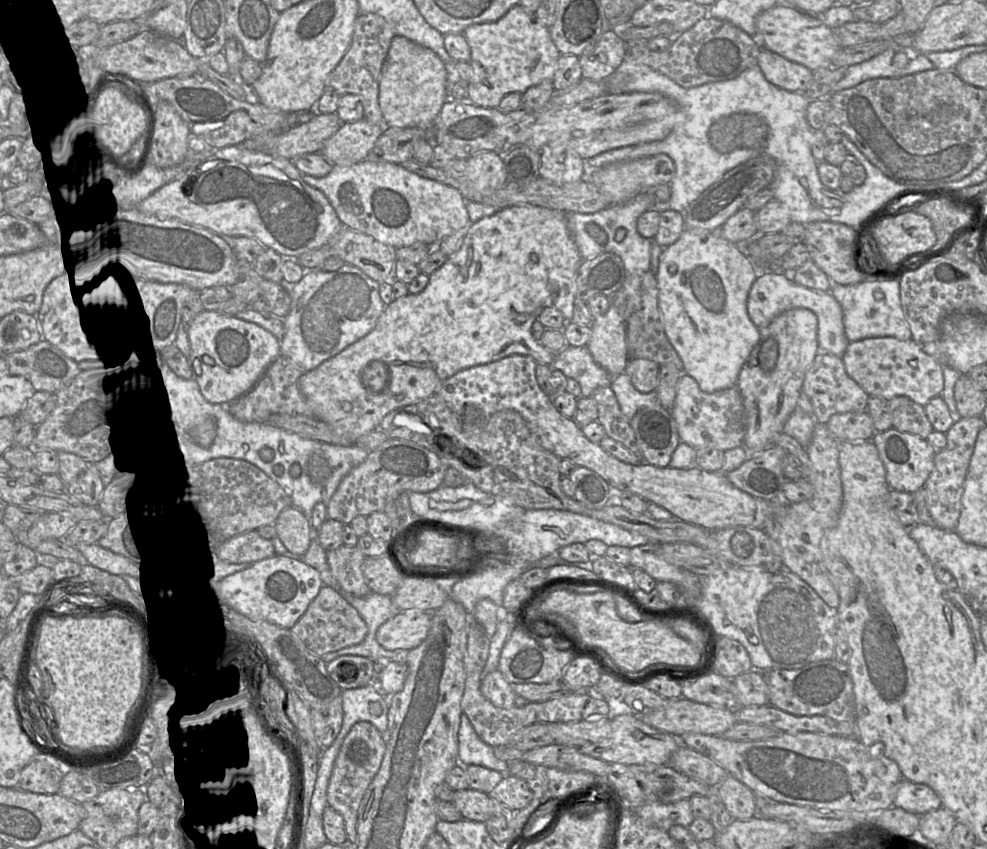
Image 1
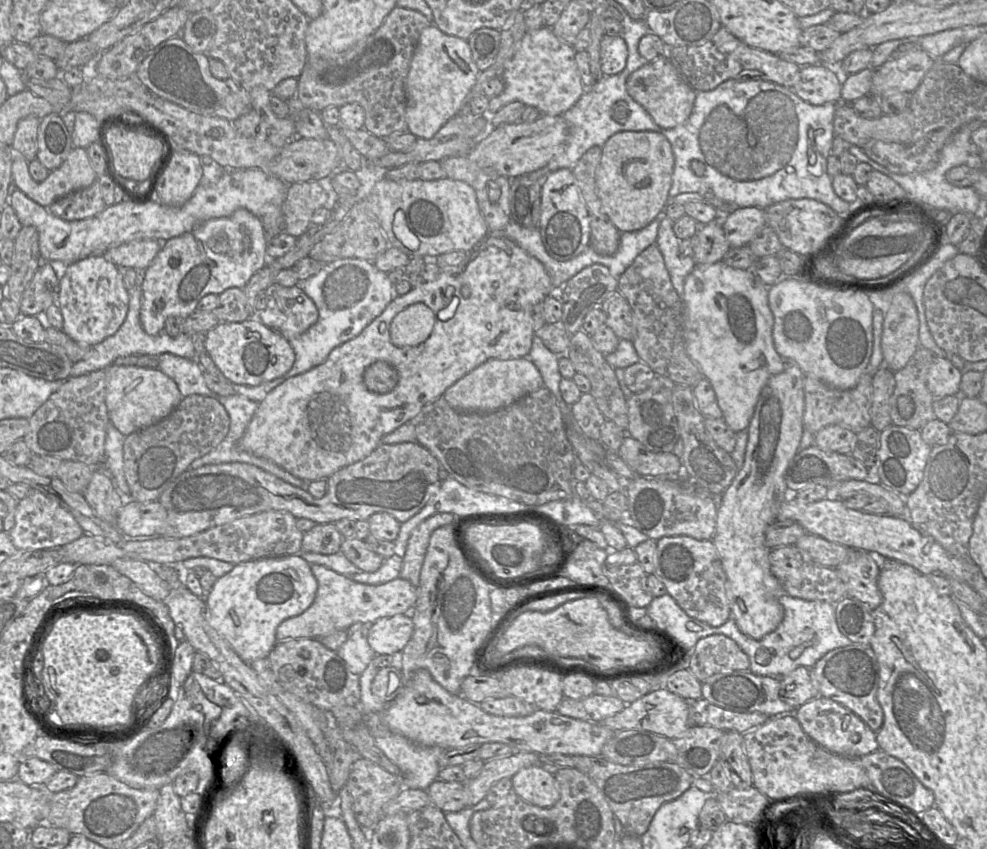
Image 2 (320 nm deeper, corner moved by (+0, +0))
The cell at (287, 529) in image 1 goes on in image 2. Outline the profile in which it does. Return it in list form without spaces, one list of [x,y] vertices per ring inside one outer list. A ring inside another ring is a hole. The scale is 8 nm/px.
[[[310,565],[312,574],[317,580],[316,597],[303,613],[280,623],[276,630],[277,642],[297,638],[321,639],[335,632],[348,630],[354,625],[371,625],[380,618],[410,614],[417,601],[418,588],[401,577],[384,584],[367,585],[325,566]]]

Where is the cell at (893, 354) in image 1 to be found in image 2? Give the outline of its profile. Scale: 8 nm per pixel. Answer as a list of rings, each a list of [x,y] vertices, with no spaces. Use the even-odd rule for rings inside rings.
[[[934,356],[927,374],[927,387],[934,399],[957,395],[961,401],[966,397],[960,391],[961,377],[962,372],[948,359]]]

